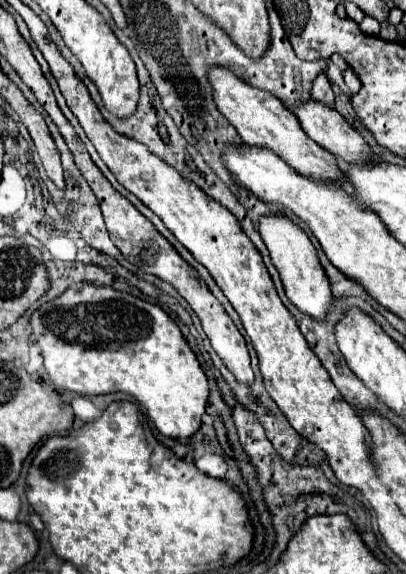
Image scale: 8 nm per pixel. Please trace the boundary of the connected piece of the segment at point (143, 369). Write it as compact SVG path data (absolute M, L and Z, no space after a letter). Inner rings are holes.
M76 282L68 286L64 294L36 308L30 316L30 326L54 390L82 396L110 392L130 394L146 408L156 430L168 438L190 438L200 428L202 414L206 412L208 380L176 322L162 308L110 286Z

